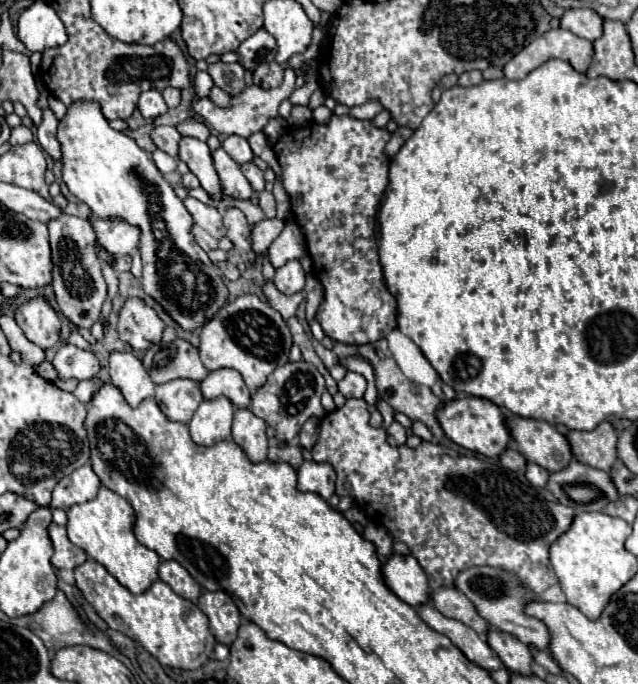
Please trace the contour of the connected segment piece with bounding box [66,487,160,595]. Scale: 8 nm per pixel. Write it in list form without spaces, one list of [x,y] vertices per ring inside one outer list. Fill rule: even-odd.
[[[100,487],[96,499],[86,501],[82,505],[72,505],[68,509],[68,539],[84,549],[88,557],[94,561],[102,563],[110,575],[114,575],[126,589],[132,593],[144,593],[152,581],[158,579],[158,565],[160,557],[144,547],[136,537],[134,537],[134,509],[132,505],[120,497],[118,493]]]

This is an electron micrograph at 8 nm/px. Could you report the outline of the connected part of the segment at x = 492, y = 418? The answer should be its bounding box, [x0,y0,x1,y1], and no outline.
[436,397,510,457]

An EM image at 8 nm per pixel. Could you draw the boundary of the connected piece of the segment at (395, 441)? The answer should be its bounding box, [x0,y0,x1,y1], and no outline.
[388,421,408,445]

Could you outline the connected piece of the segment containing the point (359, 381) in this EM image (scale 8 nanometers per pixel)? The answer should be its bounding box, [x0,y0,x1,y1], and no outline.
[338,371,366,397]

